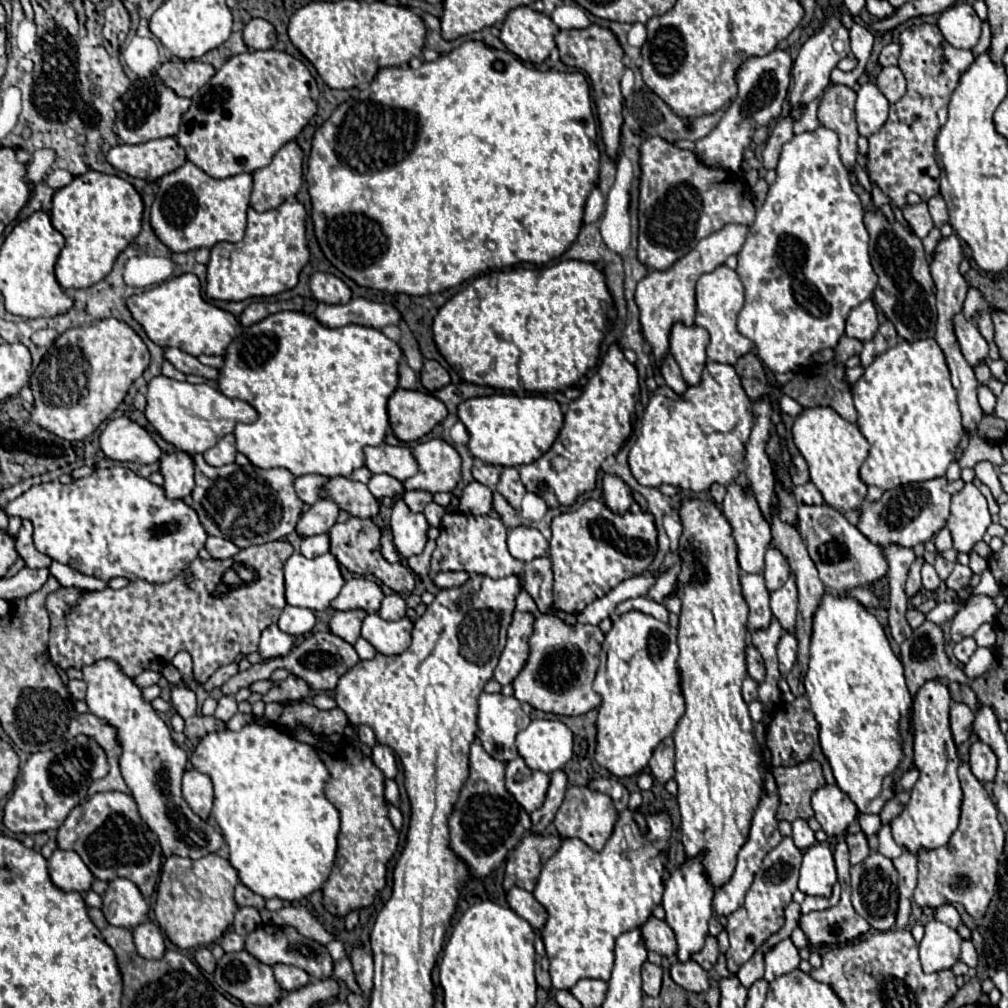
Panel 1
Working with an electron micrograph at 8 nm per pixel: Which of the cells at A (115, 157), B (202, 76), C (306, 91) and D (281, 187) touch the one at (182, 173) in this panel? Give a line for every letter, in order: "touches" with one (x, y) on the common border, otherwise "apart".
A: touches (170, 171)
B: apart
C: touches (215, 177)
D: touches (251, 189)

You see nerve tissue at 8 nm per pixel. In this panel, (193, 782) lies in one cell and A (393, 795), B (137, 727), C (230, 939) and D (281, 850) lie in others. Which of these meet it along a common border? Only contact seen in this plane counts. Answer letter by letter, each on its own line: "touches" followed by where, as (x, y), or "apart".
A: apart
B: touches (186, 801)
C: apart
D: touches (212, 785)

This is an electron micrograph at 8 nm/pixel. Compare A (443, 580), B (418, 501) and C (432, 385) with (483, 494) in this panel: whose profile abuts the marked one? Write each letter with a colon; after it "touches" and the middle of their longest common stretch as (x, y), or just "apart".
A: apart
B: apart
C: apart

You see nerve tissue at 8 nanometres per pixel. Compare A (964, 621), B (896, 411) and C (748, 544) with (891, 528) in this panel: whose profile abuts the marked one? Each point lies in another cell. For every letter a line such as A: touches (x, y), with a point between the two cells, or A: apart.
A: apart
B: touches (914, 482)
C: apart

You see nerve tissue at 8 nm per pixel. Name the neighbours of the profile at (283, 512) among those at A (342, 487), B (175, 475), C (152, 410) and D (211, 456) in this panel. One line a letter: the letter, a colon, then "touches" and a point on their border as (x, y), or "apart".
A: apart
B: touches (194, 474)
C: touches (196, 452)
D: touches (214, 465)

